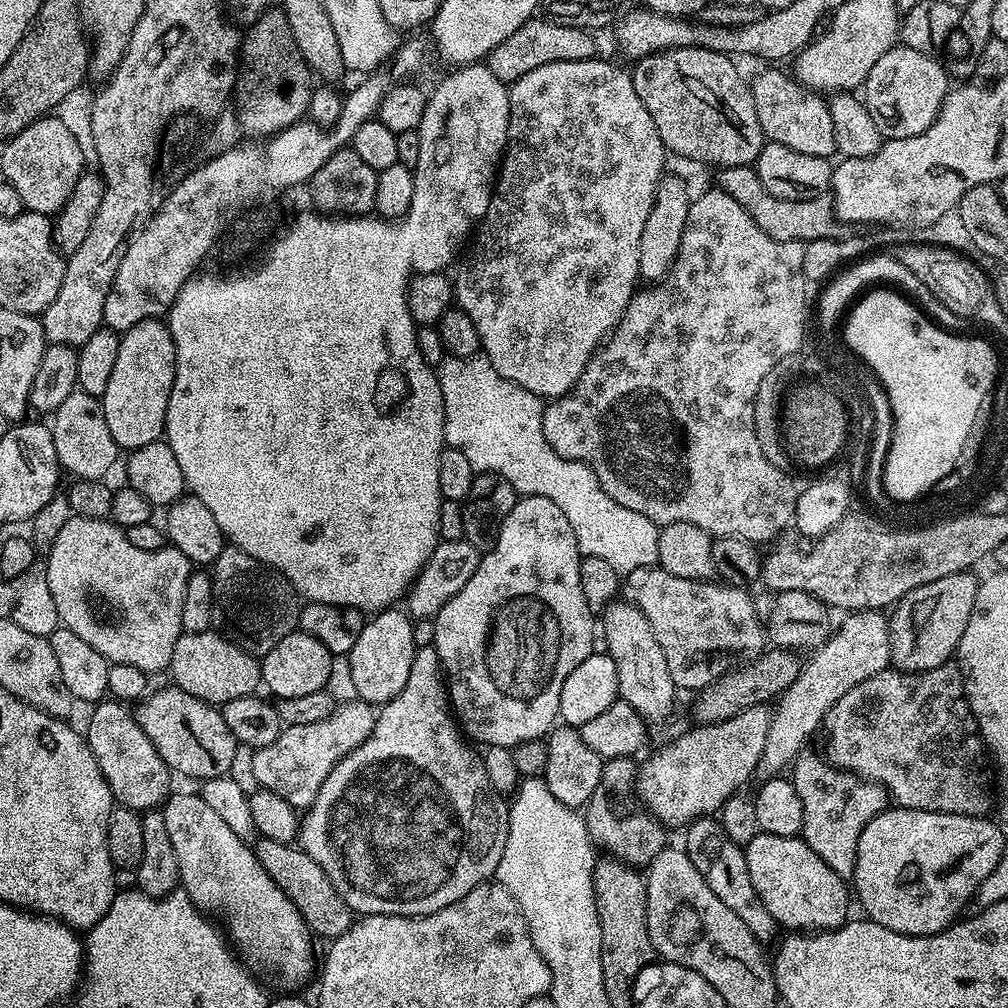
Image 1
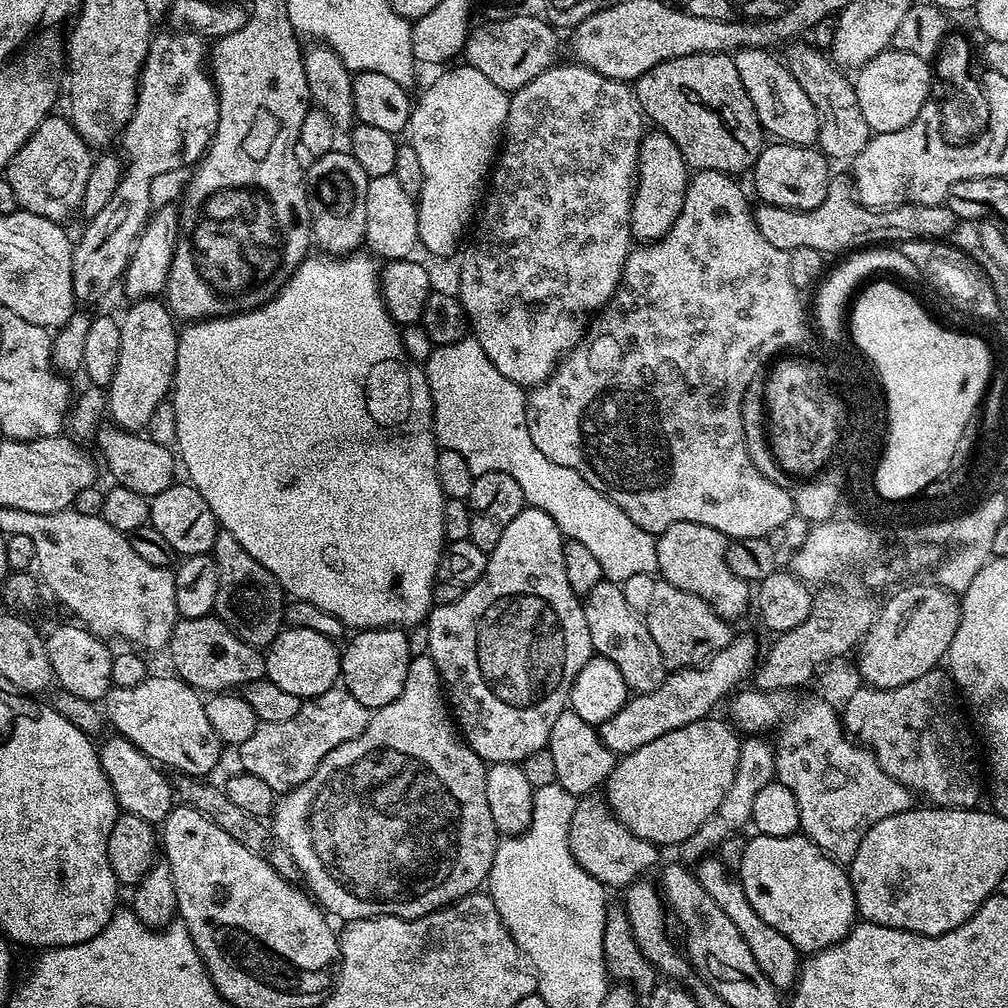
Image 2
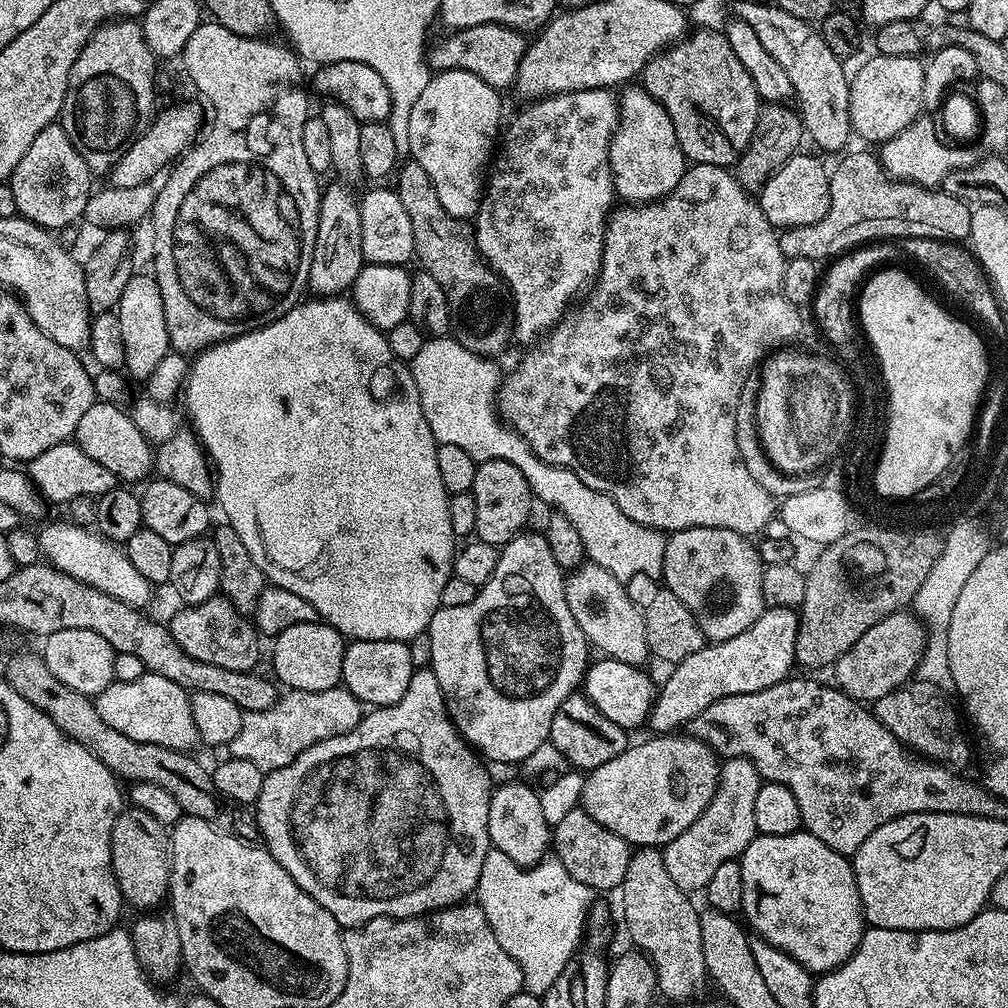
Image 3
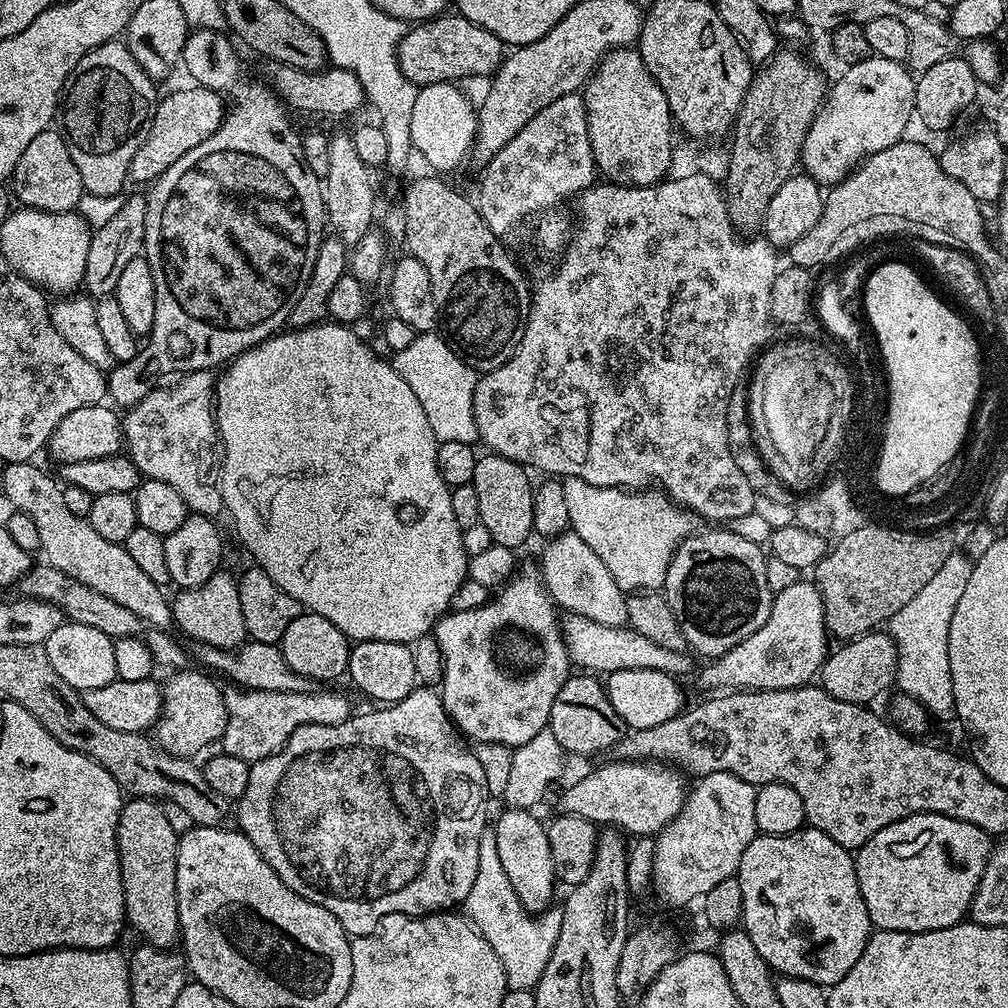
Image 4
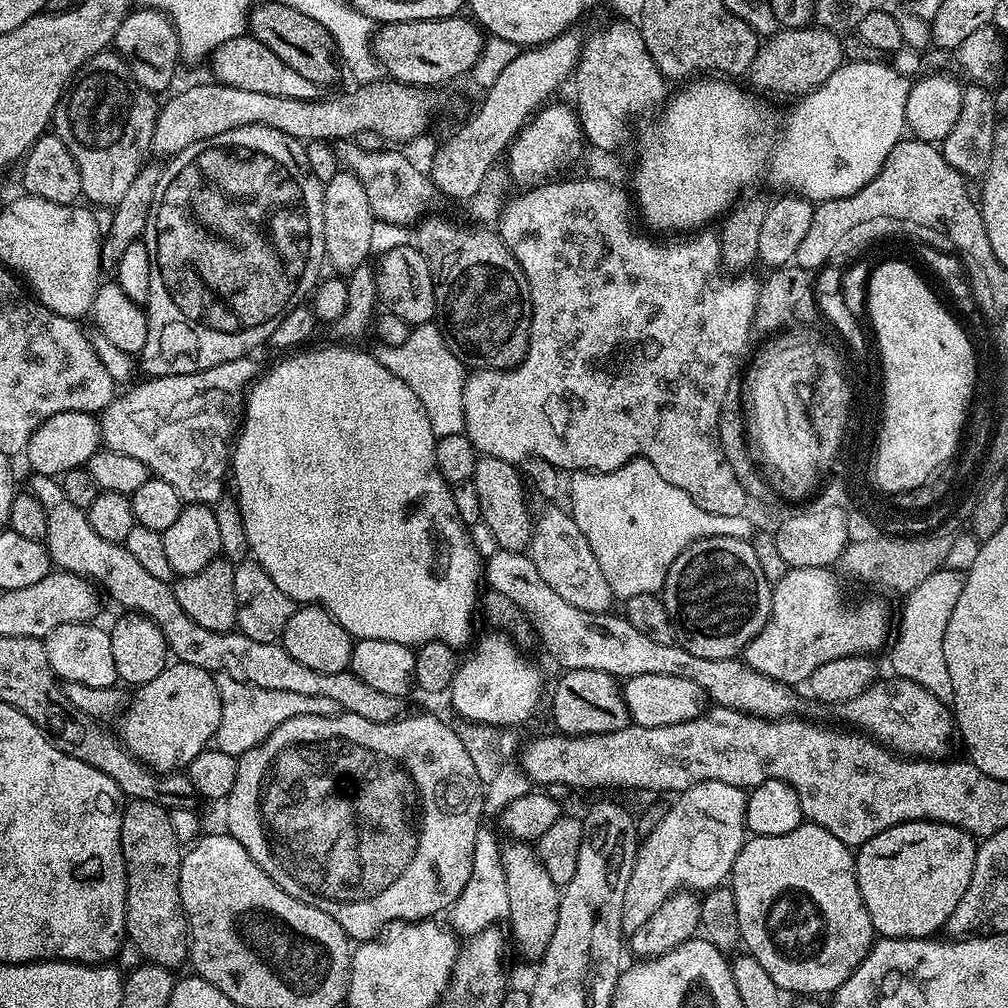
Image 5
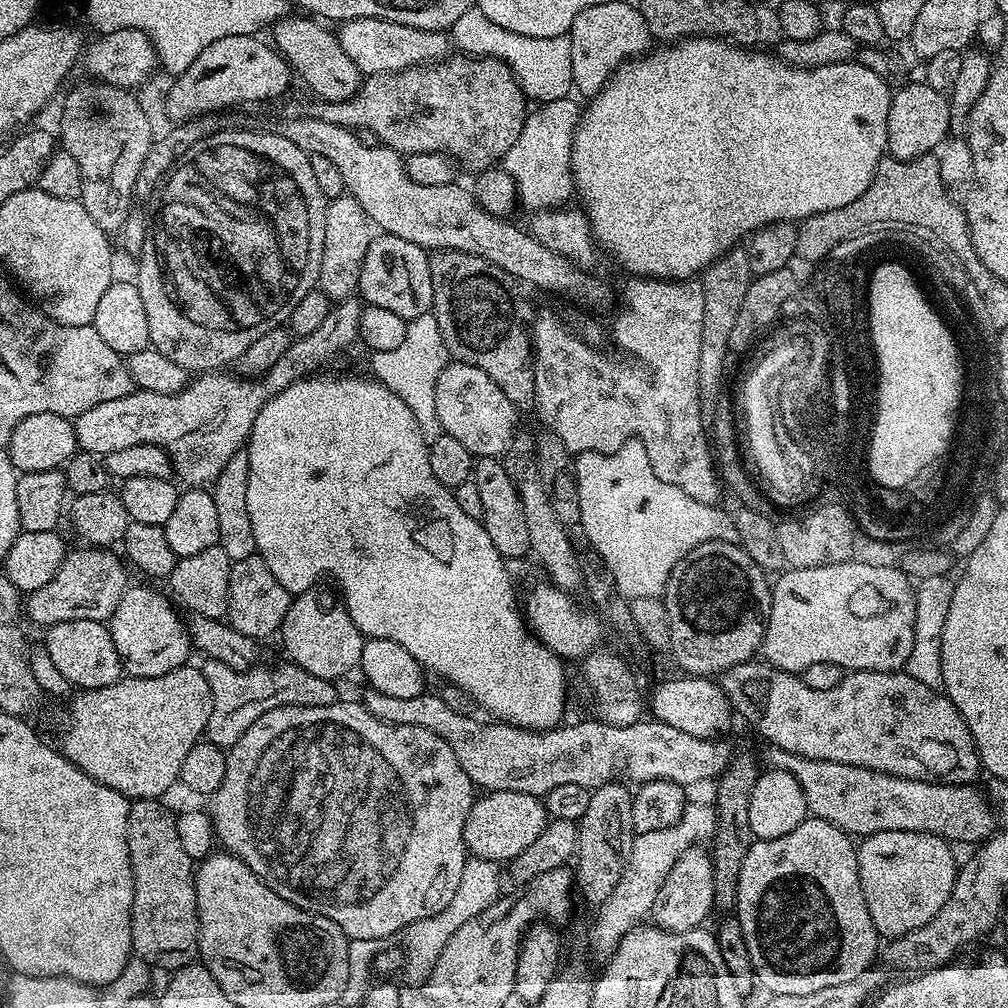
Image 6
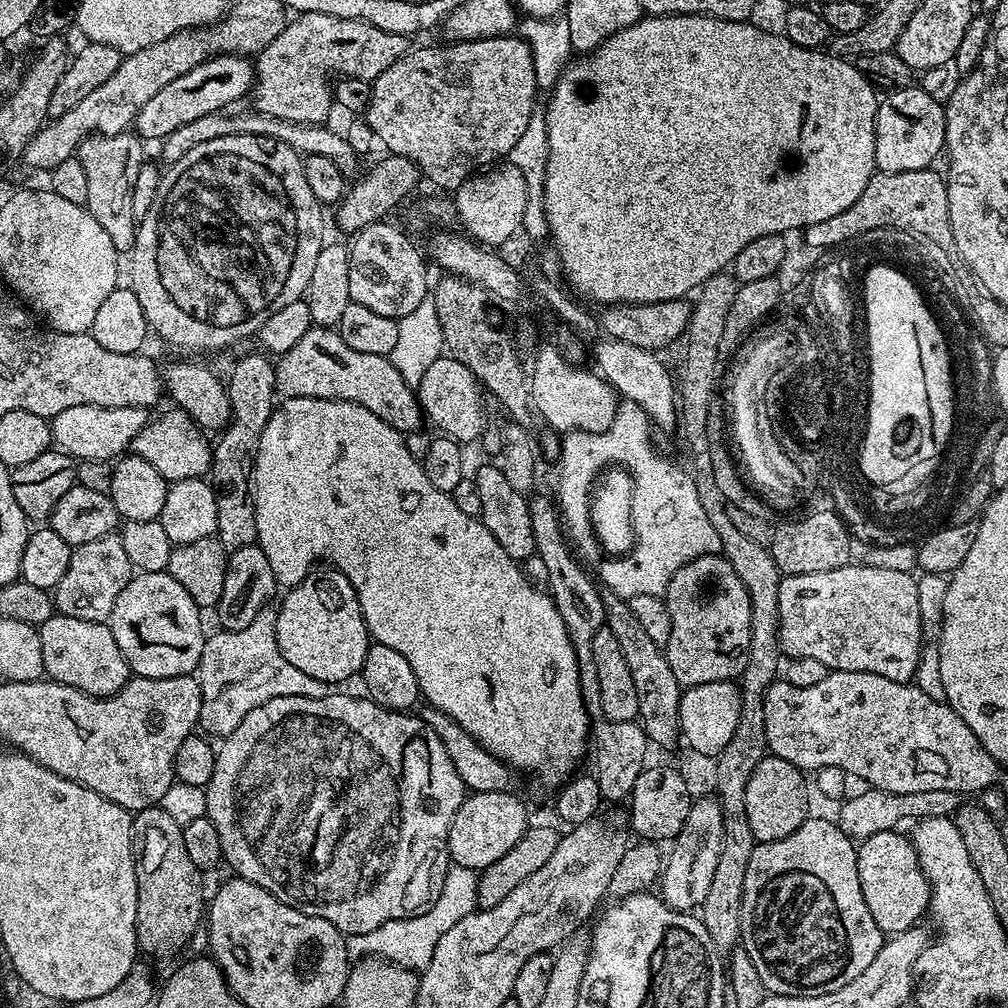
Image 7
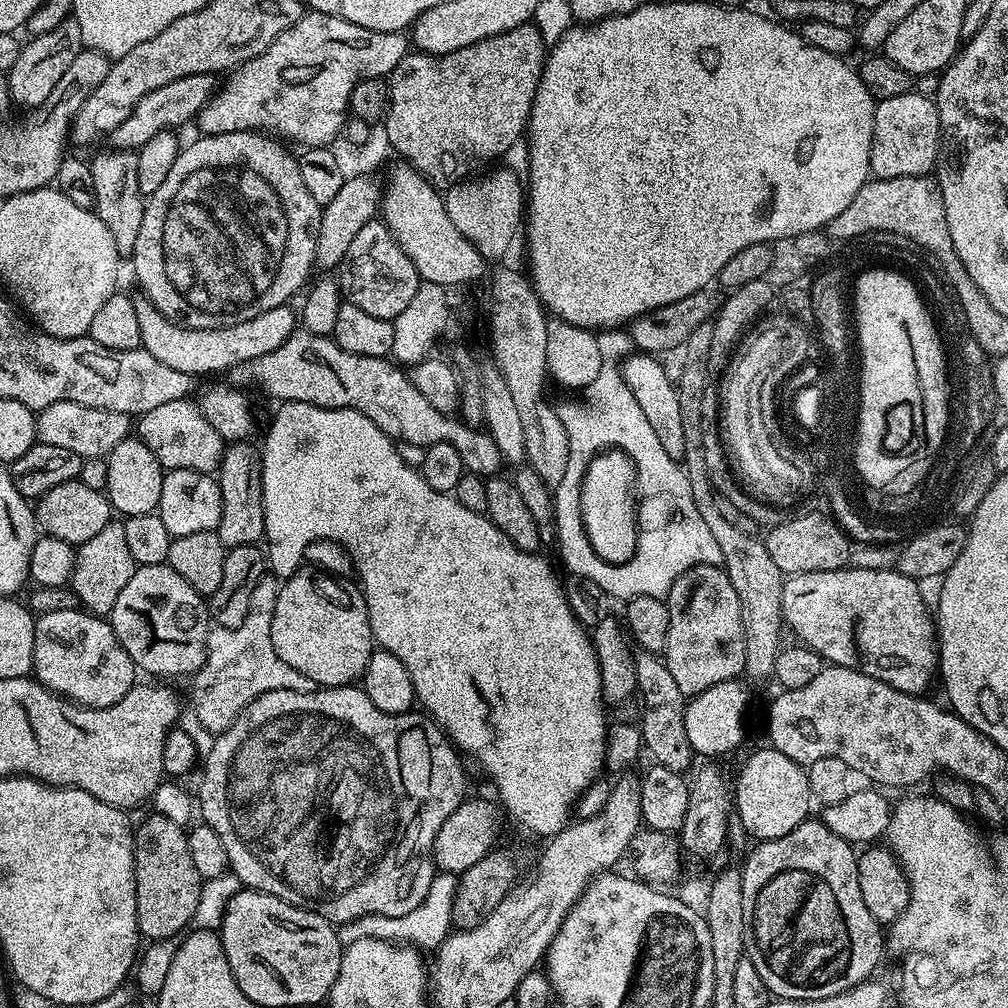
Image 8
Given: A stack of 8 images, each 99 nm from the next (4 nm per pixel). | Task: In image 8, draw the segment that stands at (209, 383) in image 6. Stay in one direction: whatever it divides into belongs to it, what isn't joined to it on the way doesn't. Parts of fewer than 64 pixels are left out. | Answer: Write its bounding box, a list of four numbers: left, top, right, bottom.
[36,402,133,458]

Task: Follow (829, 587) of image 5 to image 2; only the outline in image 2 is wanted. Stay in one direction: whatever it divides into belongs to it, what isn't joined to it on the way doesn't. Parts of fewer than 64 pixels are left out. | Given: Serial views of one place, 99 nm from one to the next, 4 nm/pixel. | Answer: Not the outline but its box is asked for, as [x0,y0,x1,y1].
[598,634,758,757]

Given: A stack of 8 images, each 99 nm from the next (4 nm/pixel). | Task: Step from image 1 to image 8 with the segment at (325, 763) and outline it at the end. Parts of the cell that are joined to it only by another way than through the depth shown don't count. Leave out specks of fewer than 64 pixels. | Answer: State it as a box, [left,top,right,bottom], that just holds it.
[190,574,318,734]

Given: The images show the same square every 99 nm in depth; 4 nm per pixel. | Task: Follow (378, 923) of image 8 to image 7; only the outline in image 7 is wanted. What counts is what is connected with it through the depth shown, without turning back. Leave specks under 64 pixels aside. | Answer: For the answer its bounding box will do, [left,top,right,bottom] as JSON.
[346,864,479,970]

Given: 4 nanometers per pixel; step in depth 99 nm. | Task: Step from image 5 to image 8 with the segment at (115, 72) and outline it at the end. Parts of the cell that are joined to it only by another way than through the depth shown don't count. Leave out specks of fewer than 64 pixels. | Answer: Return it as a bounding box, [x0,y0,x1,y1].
[91,150,145,257]

